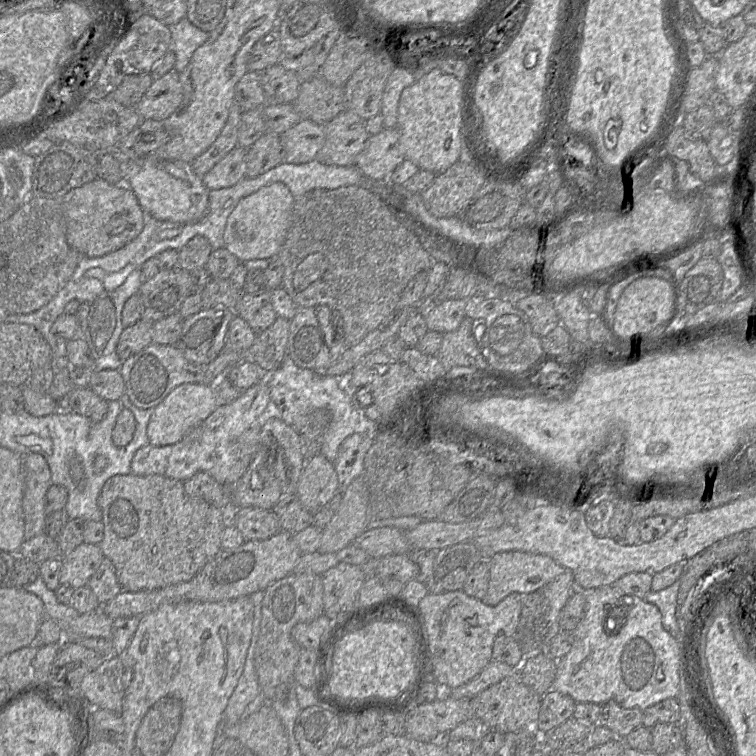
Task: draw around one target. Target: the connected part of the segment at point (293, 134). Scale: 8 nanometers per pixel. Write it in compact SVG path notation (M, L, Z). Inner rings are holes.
M300 119L280 134L284 161L290 164L303 164L314 160L324 144L323 125L308 119Z

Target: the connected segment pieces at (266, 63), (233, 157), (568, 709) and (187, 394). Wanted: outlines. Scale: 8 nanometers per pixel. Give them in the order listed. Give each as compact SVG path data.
M277 27L273 28L252 47L247 61L248 71L263 72L279 62L280 34Z
M236 146L224 158L216 163L212 169L202 176L204 185L209 190L228 188L245 176L245 148Z
M550 689L541 697L535 731L545 734L573 717L576 702L568 695Z
M184 383L175 387L154 409L147 425L147 437L152 446L173 445L199 426L220 404L213 386Z

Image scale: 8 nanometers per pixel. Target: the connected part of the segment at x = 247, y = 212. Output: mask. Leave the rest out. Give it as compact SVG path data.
M274 182L242 198L228 216L224 247L240 262L275 258L290 228L294 202L290 190L282 182Z

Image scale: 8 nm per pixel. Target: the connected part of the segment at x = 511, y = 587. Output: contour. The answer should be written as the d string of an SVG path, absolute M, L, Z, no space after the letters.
M506 551L495 554L489 559L489 569L489 587L483 599L489 605L497 605L513 592L532 593L567 571L550 556L524 551Z

